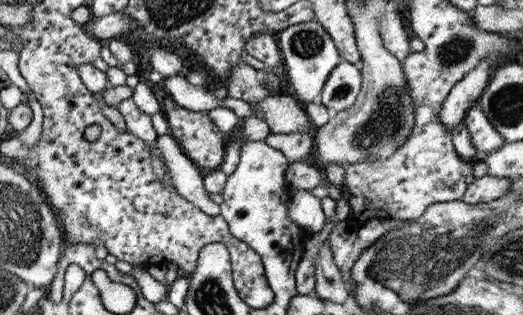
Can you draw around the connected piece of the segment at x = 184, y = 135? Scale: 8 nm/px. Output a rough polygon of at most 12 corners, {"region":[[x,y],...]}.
{"region":[[176,106],[167,134],[198,173],[220,168],[227,142],[208,111]]}

